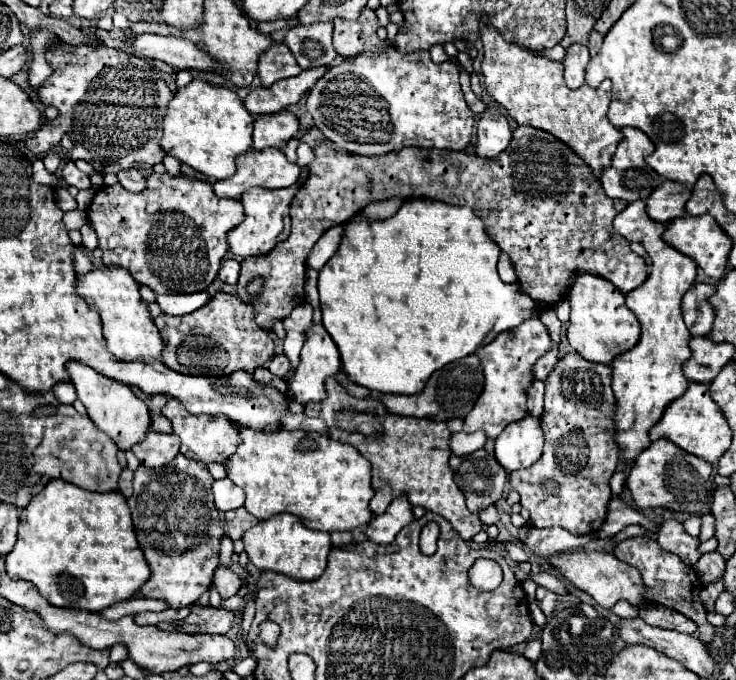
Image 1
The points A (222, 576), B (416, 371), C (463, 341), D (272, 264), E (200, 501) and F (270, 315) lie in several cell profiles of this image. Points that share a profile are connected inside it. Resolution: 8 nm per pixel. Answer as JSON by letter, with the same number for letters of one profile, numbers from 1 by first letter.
{"A":1,"B":2,"C":2,"D":3,"E":4,"F":3}

